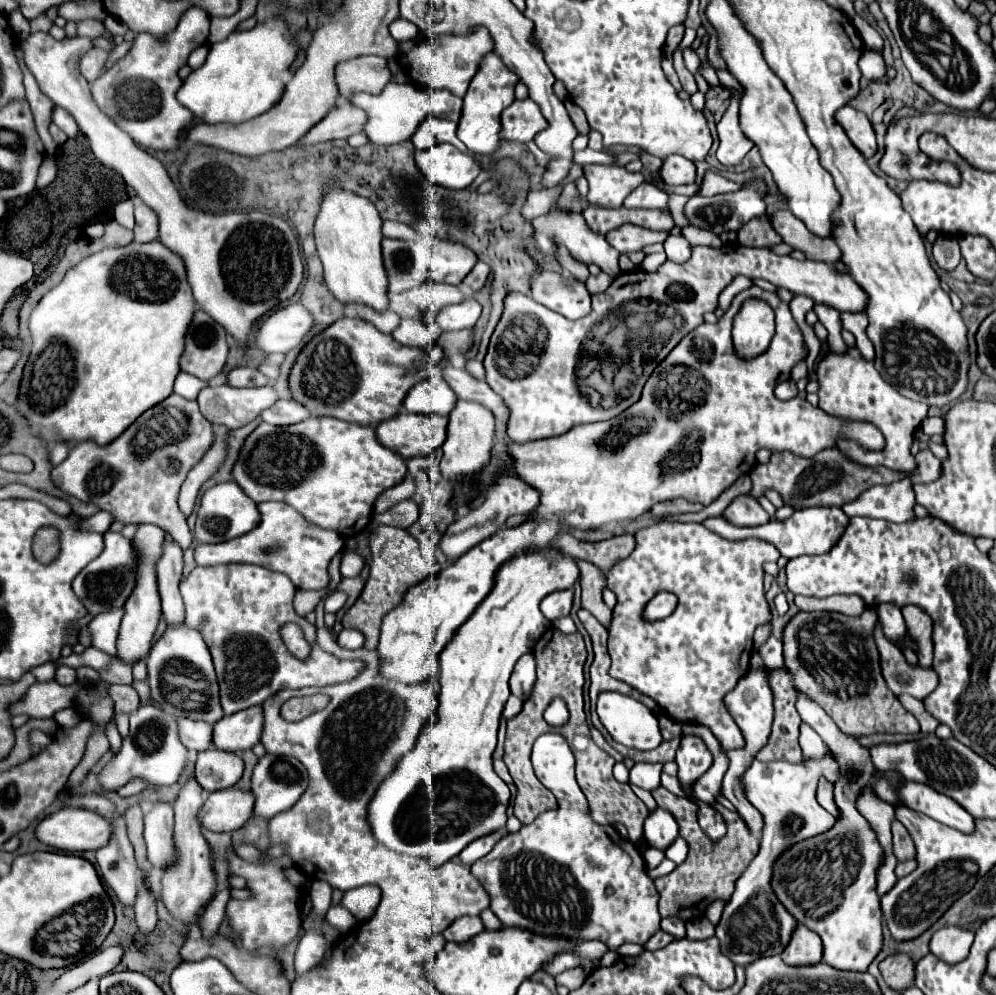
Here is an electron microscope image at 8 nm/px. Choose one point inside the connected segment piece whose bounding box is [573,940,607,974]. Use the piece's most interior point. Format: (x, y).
(588, 951)

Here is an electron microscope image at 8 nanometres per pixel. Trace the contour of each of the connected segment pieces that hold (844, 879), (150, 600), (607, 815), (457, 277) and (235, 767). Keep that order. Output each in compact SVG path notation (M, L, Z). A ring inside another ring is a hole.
M799 696L797 710L801 718L813 730L817 730L847 776L835 782L835 800L841 808L841 820L837 820L831 830L803 840L801 844L791 846L783 856L779 856L773 868L773 890L799 924L819 934L819 938L823 940L823 960L829 966L847 972L867 972L867 966L879 954L883 940L881 908L879 896L875 892L875 870L881 862L883 848L875 832L869 828L867 820L855 808L859 790L863 786L873 786L881 800L891 804L905 804L917 812L931 812L933 820L965 834L971 834L975 830L975 818L969 816L969 812L965 812L965 808L961 808L955 800L949 800L949 796L945 794L933 792L933 788L929 788L927 784L905 782L897 792L887 780L877 780L873 776L875 766L871 762L869 750L861 746L853 736L843 734L821 706L813 704L813 700L805 696Z
M139 524L135 536L133 536L133 548L135 548L135 562L137 562L137 578L135 588L125 602L123 610L123 622L119 632L119 646L117 646L117 658L129 660L131 664L135 660L143 660L151 648L151 638L155 634L155 628L161 618L161 600L159 600L159 586L157 586L157 562L163 554L163 540L165 532L159 526L153 524Z
M589 742L584 752L577 754L577 784L581 786L587 802L589 814L597 824L623 824L629 832L631 842L636 843L643 835L643 824L647 816L645 804L633 796L628 783L619 783L613 776L613 766L616 761L613 757Z
M435 240L431 278L445 284L459 284L475 266L477 256L463 244Z
M221 750L199 752L195 764L195 780L207 792L231 788L243 774L243 760L237 754Z

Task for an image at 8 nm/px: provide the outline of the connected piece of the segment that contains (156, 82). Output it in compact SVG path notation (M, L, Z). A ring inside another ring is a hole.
M185 10L177 28L159 40L151 34L137 34L129 56L121 58L111 70L91 82L91 94L99 110L107 114L139 146L153 150L177 148L179 134L187 128L193 114L175 98L181 80L177 70L187 64L187 56L207 42L209 16L205 10Z

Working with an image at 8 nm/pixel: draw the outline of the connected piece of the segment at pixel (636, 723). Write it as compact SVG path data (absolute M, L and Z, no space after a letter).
M601 692L599 700L597 700L597 714L601 724L605 726L605 730L611 734L611 738L627 748L635 748L635 750L653 750L661 744L661 732L659 732L659 722L653 714L653 710L649 710L645 704L641 704L639 700L619 694L619 692Z

